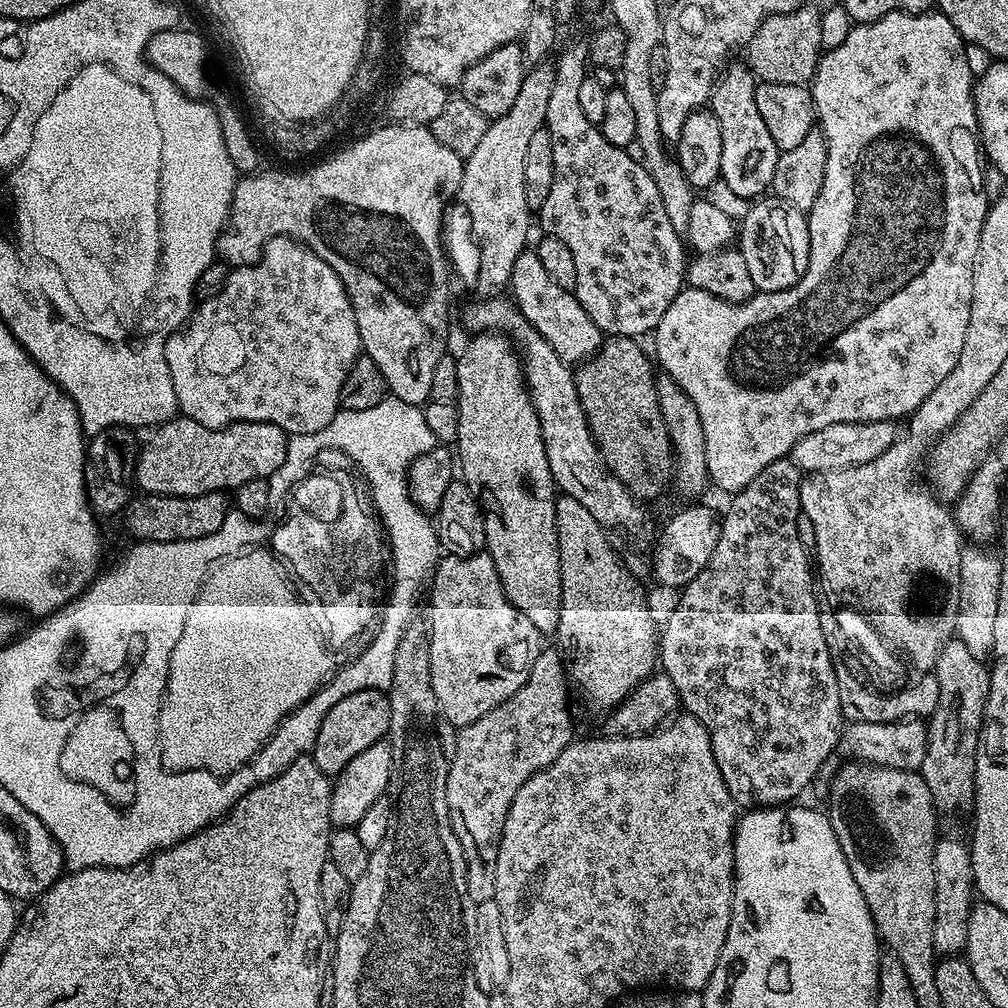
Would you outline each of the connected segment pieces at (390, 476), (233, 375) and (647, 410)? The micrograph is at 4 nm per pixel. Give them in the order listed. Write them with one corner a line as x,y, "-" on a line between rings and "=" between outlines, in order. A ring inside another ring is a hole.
389,394
382,402
378,402
376,412
364,411
364,416
352,416
352,420
348,420
348,428
356,428
356,432
360,432
360,436
356,436
360,444
356,444
352,452
366,455
376,452
376,492
370,496
370,504
376,507
375,515
386,533
387,547
388,544
392,547
392,601
385,612
383,609
376,635
361,656
337,667
327,684
285,716
273,730
272,736
261,745
251,764
248,764
248,780
234,780
232,784
248,784
255,788
258,784
278,778
299,756
309,755
314,742
318,742
318,730
322,730
326,714
330,714
330,710
334,710
334,706
338,706
338,702
342,702
346,694
371,688
377,688
379,692
388,691
388,687
394,682
394,650
398,650
400,635
409,627
408,615
412,612
412,603
415,602
420,587
423,584
425,587
426,581
442,559
436,525
430,519
429,513
415,504
409,492
408,470
411,464
419,456
433,451
438,444
434,434
430,434
430,426
426,426
423,407
407,404
=
271,236
262,250
260,260
250,266
231,269
222,290
209,300
199,301
187,324
179,332
169,338
164,347
166,366
170,370
170,378
174,382
177,409
194,422
207,428
225,428
228,424
237,424
239,420
246,422
271,422
289,436
298,434
314,434
322,430
334,418
340,408
340,391
342,382
346,382
346,374
350,374
350,366
362,355
358,322
354,318
354,306
344,289
344,283
334,274
332,267
318,254
314,254
306,245
289,236
=
630,336
607,337
607,339
605,339
604,343
600,345
600,348
595,352
595,354
593,354
589,360
584,361
583,364
579,365
579,367
577,367
575,369
574,375
576,378
576,390
578,392
578,398
582,402
582,410
586,414
586,422
590,426
590,434
592,435
592,437
594,438
594,442
598,446
598,450
600,451
600,457
602,457
602,459
604,460
604,465
606,465
606,467
608,468
610,475
612,475
614,478
618,478
618,482
622,482
622,486
626,486
626,490
628,491
628,493
630,495
636,497
636,499
641,502
647,502
647,500
658,499
659,496
662,495
663,492
667,490
667,488
670,488
670,477
673,475
673,472
674,472
674,453
672,450
672,440
668,436
668,427
666,426
666,422
662,418
662,410
660,409
660,399
658,398
658,394
656,393
657,373
655,371
652,372
653,361
650,359
650,356
649,356
650,361
648,361
648,356
646,353
644,353
644,348
640,344
643,344
643,343
641,343
641,341
639,339
636,339
636,338
633,338

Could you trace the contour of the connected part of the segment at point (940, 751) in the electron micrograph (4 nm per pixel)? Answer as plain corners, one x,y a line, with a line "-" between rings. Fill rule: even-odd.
953,638
940,651
934,675
940,687
938,706
927,721
926,758
918,771
937,809
956,812
963,804
971,805
976,794
976,747
990,690
990,668
984,660
974,658
959,638

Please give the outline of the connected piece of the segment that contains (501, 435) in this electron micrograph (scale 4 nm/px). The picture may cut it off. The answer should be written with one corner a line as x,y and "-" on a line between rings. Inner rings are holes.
476,334
471,339
456,361
458,438
454,452
458,457
458,472
468,489
480,501
484,515
486,554
494,562
494,570
498,570
506,598
519,612
526,614
526,619
541,634
552,634
562,614
562,578
554,518
558,489
550,474
550,462
546,458
540,423
532,408
517,353
510,347
509,341
496,334

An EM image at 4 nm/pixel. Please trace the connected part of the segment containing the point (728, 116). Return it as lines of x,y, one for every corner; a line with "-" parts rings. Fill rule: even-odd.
729,63
726,71
713,86
710,101
710,111
714,118
718,118
718,126
722,129
720,180
730,186
734,194
746,198
749,202
763,197
771,189
774,166
778,166
781,153
774,138
770,138
770,130
766,130
766,122
762,122
762,114
758,114
757,83
747,63

